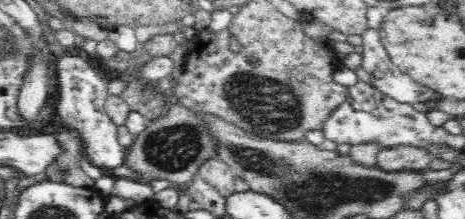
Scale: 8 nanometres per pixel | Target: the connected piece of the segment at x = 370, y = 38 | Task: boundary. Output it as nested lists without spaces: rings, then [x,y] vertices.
[[[368,27],[361,38],[364,48],[361,66],[374,87],[401,103],[414,104],[440,98],[434,90],[414,82],[398,70],[384,47],[379,30]]]

